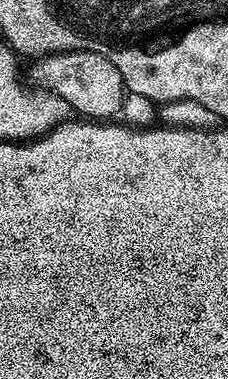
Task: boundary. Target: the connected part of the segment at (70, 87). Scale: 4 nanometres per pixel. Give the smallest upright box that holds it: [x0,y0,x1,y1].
[28,50,126,120]

